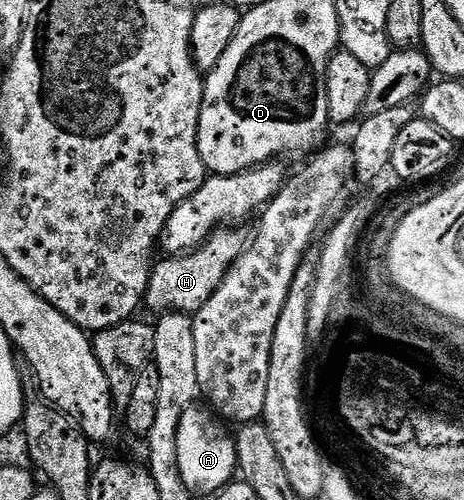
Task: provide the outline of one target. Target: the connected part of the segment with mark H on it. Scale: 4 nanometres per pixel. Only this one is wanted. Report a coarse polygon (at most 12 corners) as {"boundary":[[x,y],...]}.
{"boundary":[[243,226],[156,262],[146,308],[200,310],[252,248]]}

